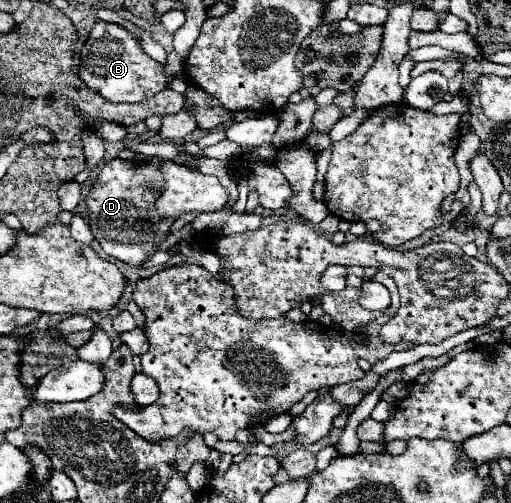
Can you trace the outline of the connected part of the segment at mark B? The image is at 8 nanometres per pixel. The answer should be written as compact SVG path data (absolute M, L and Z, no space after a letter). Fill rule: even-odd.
M96 21L78 59L78 77L112 103L140 103L166 89L164 67L146 55L140 41L118 23Z

